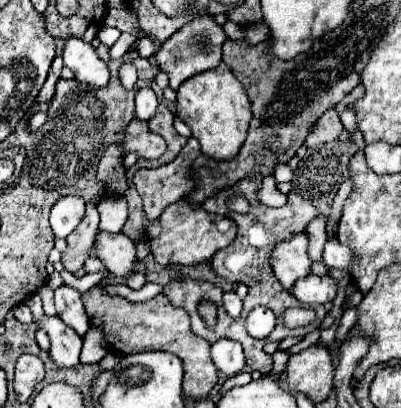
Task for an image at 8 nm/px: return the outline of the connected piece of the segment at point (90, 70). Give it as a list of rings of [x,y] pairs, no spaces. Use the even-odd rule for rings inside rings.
[[[74,36],[66,38],[62,48],[62,58],[64,58],[64,66],[68,66],[74,72],[76,80],[94,84],[98,88],[108,84],[110,78],[108,66],[104,64],[104,60],[96,56],[92,44]]]

